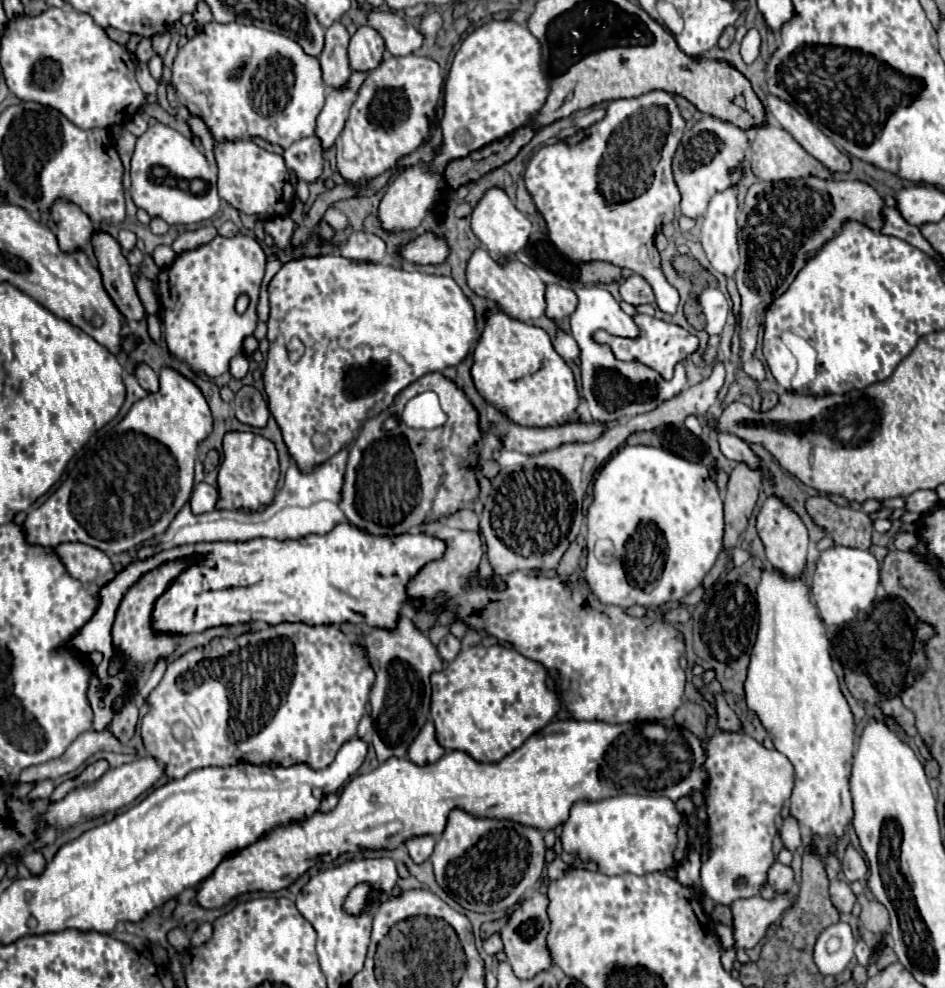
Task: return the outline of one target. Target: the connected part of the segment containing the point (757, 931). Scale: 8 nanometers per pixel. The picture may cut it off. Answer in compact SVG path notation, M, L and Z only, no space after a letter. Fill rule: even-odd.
M776 894L772 900L762 896L734 900L732 902L732 934L734 946L722 952L722 966L730 972L732 960L736 960L736 950L754 948L766 934L768 926L774 924L786 908L794 902L792 894Z

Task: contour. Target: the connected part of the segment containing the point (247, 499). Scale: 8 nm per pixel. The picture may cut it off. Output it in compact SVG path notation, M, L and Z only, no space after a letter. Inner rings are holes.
M226 432L222 440L222 462L218 468L218 510L264 510L274 502L280 478L276 446L254 432Z

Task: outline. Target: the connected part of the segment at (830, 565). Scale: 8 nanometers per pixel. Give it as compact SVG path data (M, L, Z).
M832 546L820 552L812 574L812 598L824 624L838 626L850 622L860 610L870 608L876 598L878 582L878 562L870 552L846 546Z

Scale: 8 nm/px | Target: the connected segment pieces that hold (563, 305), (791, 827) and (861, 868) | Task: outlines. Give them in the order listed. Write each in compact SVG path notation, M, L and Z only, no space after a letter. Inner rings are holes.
M546 284L546 316L550 320L562 320L576 310L578 298L572 288L560 284Z
M788 816L784 820L784 824L780 828L780 836L782 836L784 846L788 850L792 850L792 852L802 844L802 840L800 840L800 824L798 824L798 820L794 816Z
M848 844L846 852L844 852L842 872L844 872L844 876L846 876L848 882L866 880L866 862L864 862L862 854L860 854L852 844Z

